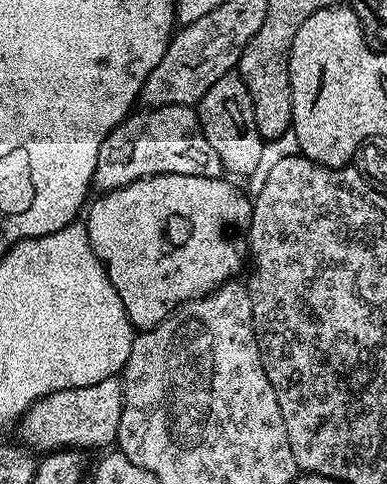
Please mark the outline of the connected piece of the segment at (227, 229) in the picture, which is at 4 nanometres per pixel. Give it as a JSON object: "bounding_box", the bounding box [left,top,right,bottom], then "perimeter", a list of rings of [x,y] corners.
{"bounding_box":[87,173,252,330],"perimeter":[[[163,173],[138,179],[121,189],[101,192],[100,198],[87,206],[90,247],[108,272],[110,283],[114,283],[114,291],[118,291],[118,299],[126,307],[133,330],[153,329],[177,307],[214,292],[219,285],[233,280],[240,268],[245,268],[252,201],[243,188],[235,189],[231,180],[224,180],[223,176]]]}

